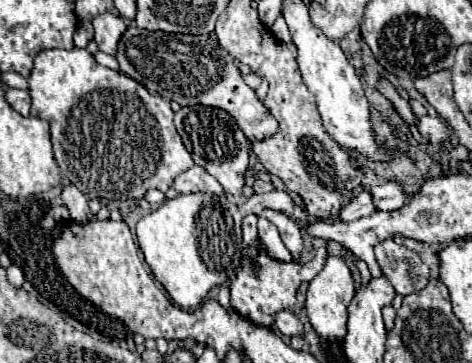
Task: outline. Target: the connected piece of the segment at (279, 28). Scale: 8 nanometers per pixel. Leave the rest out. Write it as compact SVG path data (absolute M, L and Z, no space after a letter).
M278 16L278 18L276 18L276 22L272 24L272 32L274 32L280 40L290 42L290 32L288 32L288 26L286 26L286 22L284 22L284 16Z

